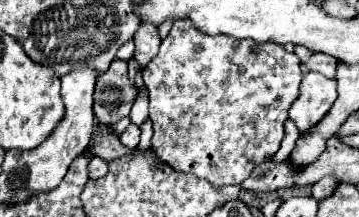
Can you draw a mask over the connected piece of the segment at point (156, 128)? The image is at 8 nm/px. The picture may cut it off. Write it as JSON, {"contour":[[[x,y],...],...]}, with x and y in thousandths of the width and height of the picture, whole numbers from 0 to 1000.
{"contour":[[[504,83],[448,194],[443,249],[398,323],[398,378],[415,406],[415,544],[426,553],[421,673],[432,710],[493,793],[543,802],[616,866],[671,848],[716,756],[777,691],[799,507],[833,433],[838,323],[827,258],[805,249],[788,212],[627,175],[627,157],[560,157],[526,83]]]}

